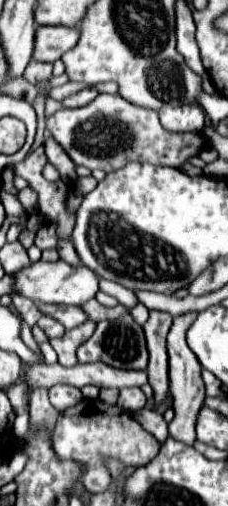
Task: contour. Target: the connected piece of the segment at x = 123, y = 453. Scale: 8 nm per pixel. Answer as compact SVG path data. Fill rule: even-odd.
M83 398L75 406L65 408L57 414L53 428L53 448L59 460L75 460L89 464L91 460L99 466L99 456L119 458L127 466L145 466L159 454L159 442L117 404L107 404L101 398Z

